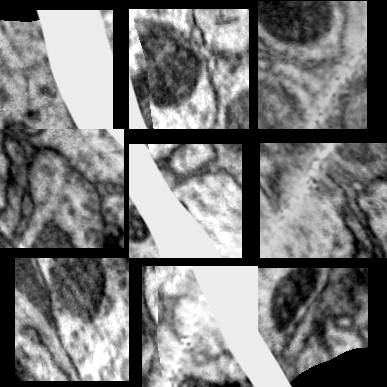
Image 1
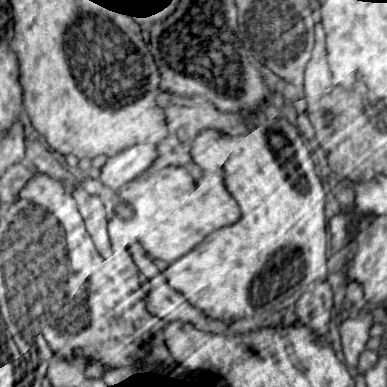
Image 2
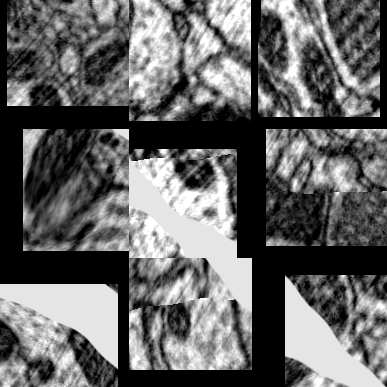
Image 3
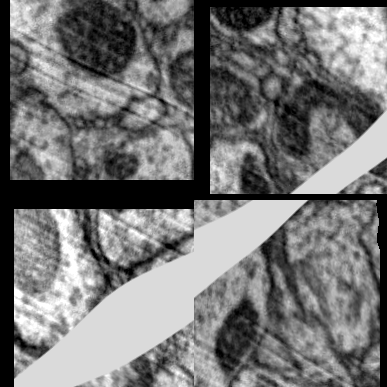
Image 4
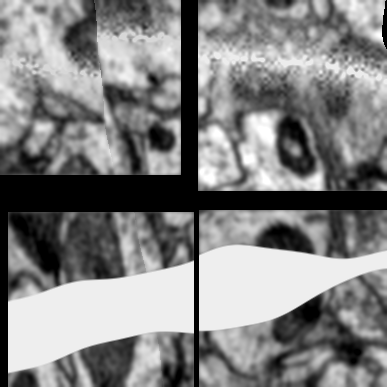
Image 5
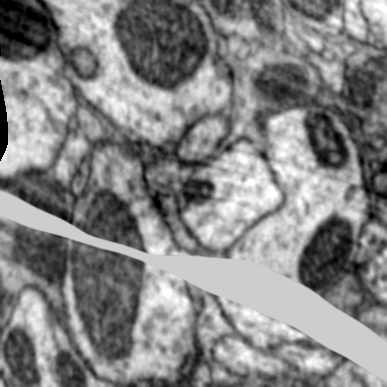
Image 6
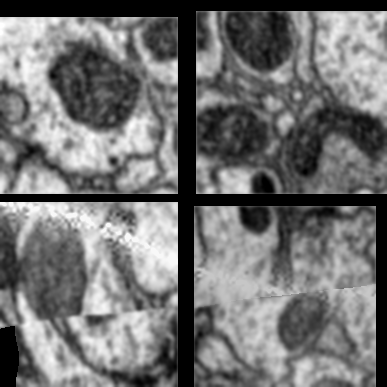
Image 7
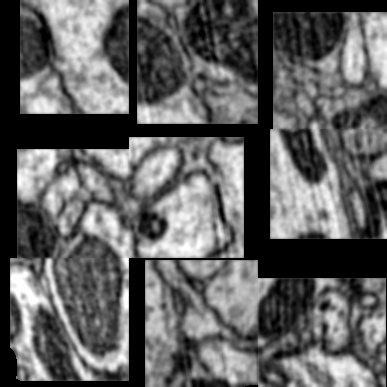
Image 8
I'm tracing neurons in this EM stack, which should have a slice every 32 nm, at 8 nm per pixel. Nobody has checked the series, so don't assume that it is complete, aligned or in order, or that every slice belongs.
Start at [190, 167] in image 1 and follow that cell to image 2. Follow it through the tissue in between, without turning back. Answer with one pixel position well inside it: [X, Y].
[128, 165]

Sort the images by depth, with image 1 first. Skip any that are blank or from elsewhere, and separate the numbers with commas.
1, 4, 7, 5, 6, 3, 8, 2

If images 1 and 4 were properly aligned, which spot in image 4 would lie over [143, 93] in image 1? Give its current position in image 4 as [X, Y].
[74, 38]

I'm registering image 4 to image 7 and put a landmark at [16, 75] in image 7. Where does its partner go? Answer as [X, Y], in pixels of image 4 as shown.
[19, 28]

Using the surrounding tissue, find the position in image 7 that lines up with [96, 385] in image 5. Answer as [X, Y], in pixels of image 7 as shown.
[84, 327]

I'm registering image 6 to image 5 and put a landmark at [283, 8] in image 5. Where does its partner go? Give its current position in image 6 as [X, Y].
[315, 21]

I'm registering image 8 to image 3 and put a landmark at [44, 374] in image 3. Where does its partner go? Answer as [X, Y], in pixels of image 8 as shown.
[77, 83]

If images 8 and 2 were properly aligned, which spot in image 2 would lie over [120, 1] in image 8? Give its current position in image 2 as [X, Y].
[85, 6]

